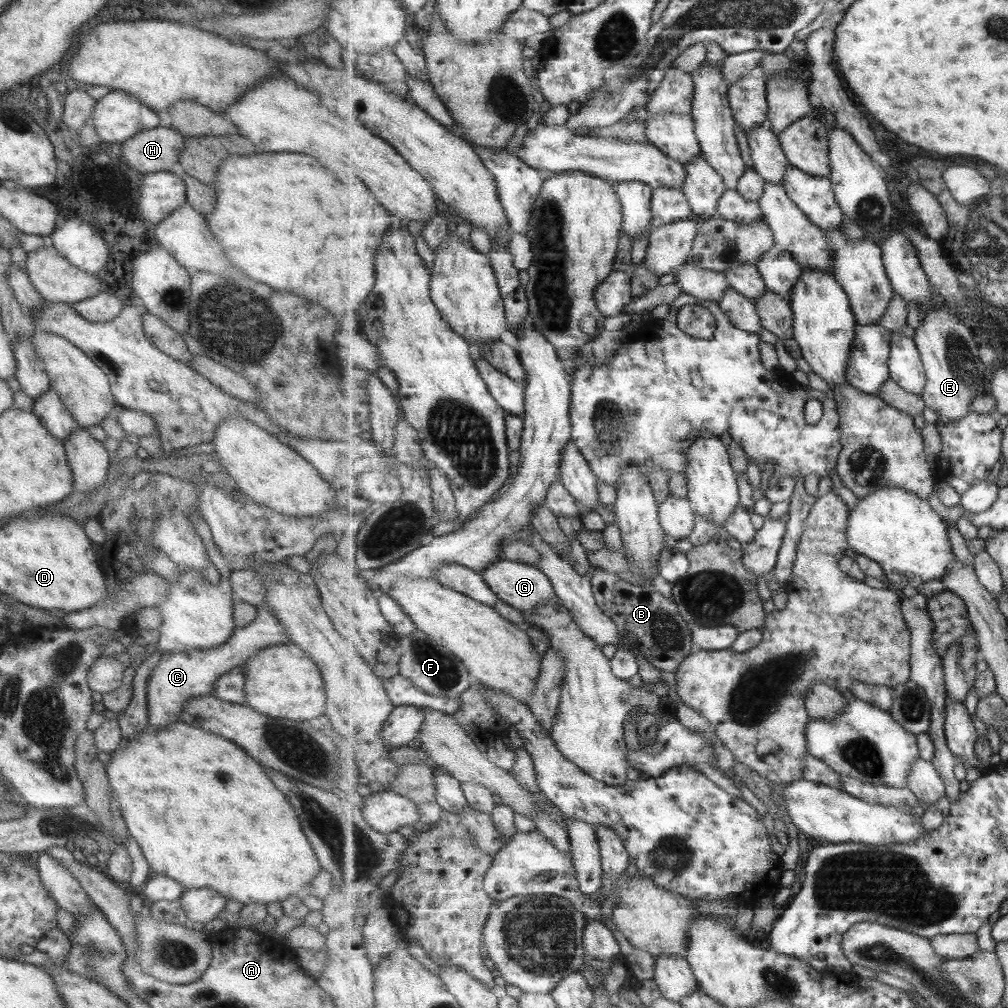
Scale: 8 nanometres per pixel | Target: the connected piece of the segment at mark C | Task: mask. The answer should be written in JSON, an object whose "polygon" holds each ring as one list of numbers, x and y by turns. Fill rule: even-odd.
{"polygon":[[267,605,257,606,255,618,247,626,234,627,229,638,219,646,207,650,184,650,162,655,153,667,146,686,146,705,148,726,165,728,172,722,180,720,183,707,188,700,197,696,212,696,214,684,221,674,231,668,243,665,265,646,283,644,289,641,285,629]]}

